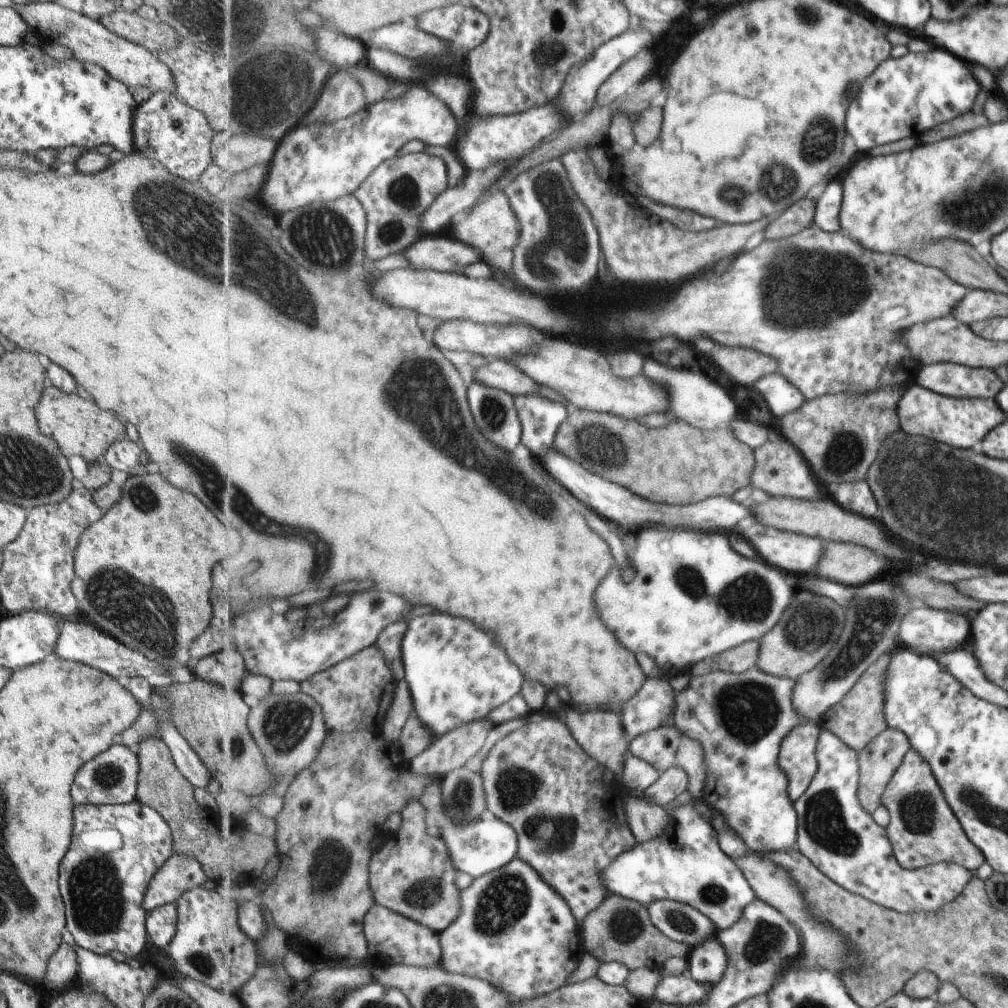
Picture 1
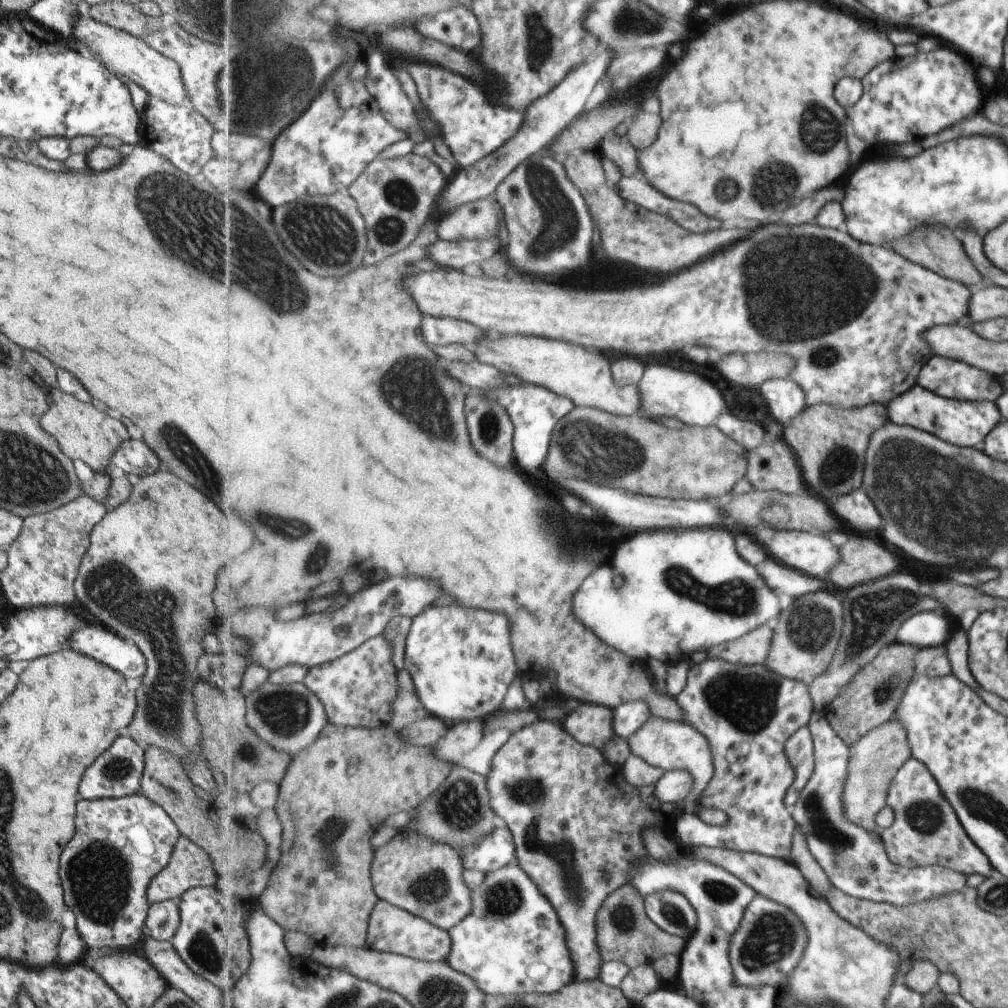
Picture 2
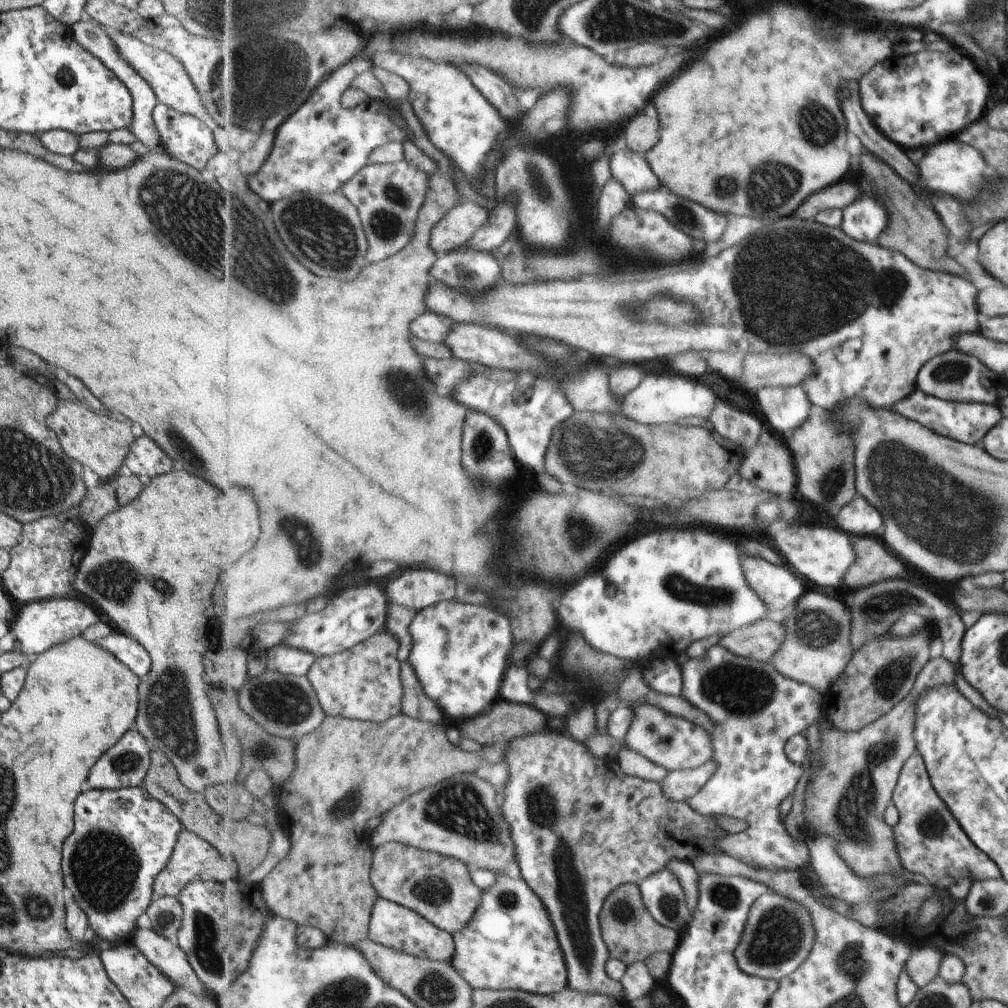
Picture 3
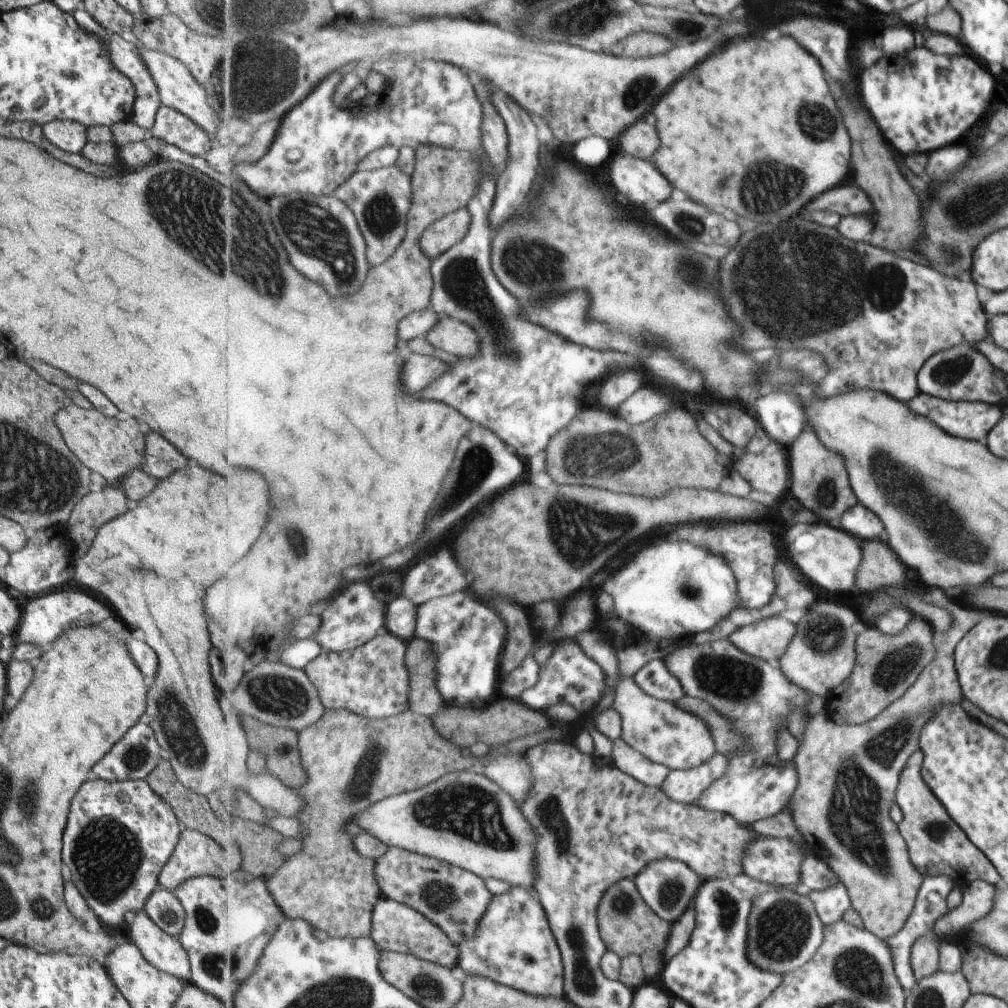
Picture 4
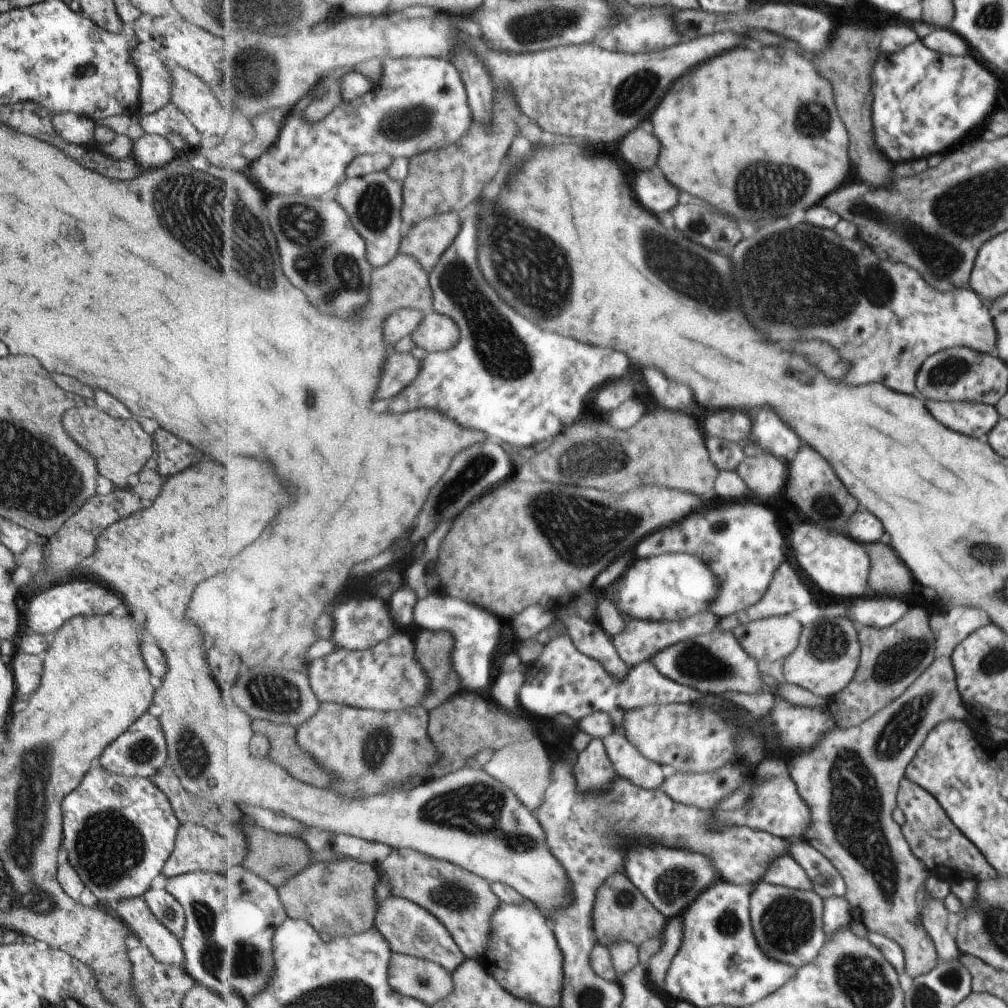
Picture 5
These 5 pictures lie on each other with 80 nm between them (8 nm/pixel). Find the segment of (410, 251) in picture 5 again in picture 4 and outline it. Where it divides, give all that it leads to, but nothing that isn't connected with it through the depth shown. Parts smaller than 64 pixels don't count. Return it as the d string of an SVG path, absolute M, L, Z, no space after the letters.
M466 207L435 221L422 234L421 246L424 253L434 261L466 237L469 224L471 224L471 214Z

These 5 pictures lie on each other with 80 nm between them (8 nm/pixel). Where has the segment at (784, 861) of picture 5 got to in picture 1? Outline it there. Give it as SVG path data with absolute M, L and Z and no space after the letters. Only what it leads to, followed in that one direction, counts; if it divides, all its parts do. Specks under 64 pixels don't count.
M755 668L743 674L731 672L709 672L694 676L689 687L677 695L677 708L673 724L679 732L701 742L705 752L707 782L703 790L702 803L711 804L723 812L727 826L741 834L751 851L771 852L771 850L790 850L798 847L799 818L794 802L789 800L787 788L789 778L781 770L779 752L787 734L804 723L803 716L795 710L793 690L795 680L777 677Z

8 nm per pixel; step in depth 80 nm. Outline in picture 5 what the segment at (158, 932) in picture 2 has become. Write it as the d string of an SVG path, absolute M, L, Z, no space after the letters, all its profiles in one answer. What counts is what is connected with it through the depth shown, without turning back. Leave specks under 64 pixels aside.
M159 879L153 880L142 898L151 914L179 939L184 929L184 914L181 905L165 890Z

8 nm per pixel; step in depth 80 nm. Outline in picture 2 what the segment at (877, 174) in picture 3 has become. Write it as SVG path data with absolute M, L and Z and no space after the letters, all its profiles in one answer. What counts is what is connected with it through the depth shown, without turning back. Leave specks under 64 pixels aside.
M923 226L923 230L915 230L915 234L907 234L907 238L893 240L891 248L912 263L926 267L927 270L934 271L935 274L945 276L947 279L964 283L967 287L974 286L982 278L981 272L970 261L969 255L964 253L957 234L945 226Z

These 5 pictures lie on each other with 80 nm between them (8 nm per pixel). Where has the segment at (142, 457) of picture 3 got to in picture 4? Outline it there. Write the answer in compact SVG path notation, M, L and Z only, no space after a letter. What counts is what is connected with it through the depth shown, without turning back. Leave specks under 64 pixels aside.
M157 432L147 434L143 454L139 470L158 480L187 464L187 458Z

